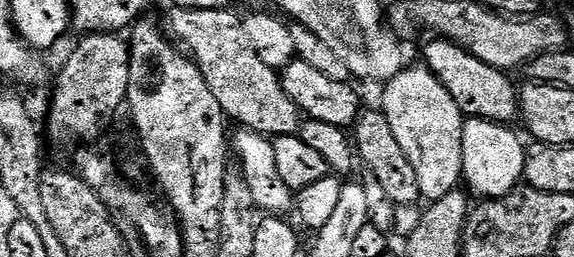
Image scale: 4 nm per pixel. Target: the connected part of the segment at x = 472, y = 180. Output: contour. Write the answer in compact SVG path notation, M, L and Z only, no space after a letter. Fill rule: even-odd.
M469 118L463 128L463 182L478 199L505 198L522 181L525 173L526 143L517 139L517 134L508 125L499 122L489 122L485 118Z

